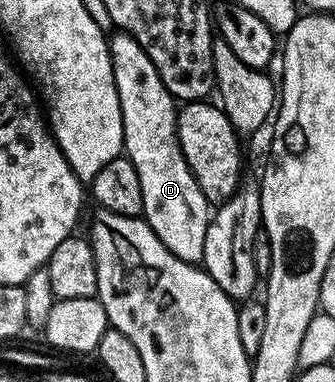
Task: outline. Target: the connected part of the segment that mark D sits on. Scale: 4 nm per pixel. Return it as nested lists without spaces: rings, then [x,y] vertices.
[[[121,32],[109,35],[112,76],[122,113],[122,145],[125,157],[136,168],[142,189],[141,217],[160,236],[164,248],[180,260],[201,263],[204,236],[210,227],[212,204],[204,196],[196,176],[190,171],[178,143],[176,99],[157,74],[148,52],[132,36]]]

